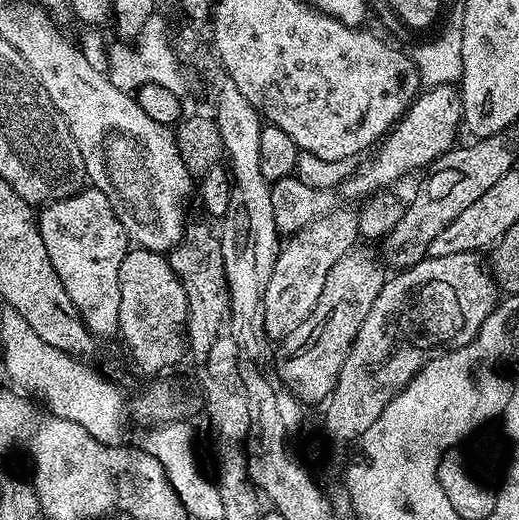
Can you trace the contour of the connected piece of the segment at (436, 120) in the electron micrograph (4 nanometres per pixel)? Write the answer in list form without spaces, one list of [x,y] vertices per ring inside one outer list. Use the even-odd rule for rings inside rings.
[[[456,86],[424,90],[409,106],[404,118],[390,132],[388,138],[380,144],[377,156],[366,167],[359,171],[354,170],[349,178],[340,184],[339,192],[341,191],[345,199],[361,201],[382,189],[392,188],[392,183],[399,182],[404,175],[409,175],[420,167],[428,168],[436,164],[441,156],[453,150],[458,142],[457,127],[459,131],[462,123],[461,93]]]

